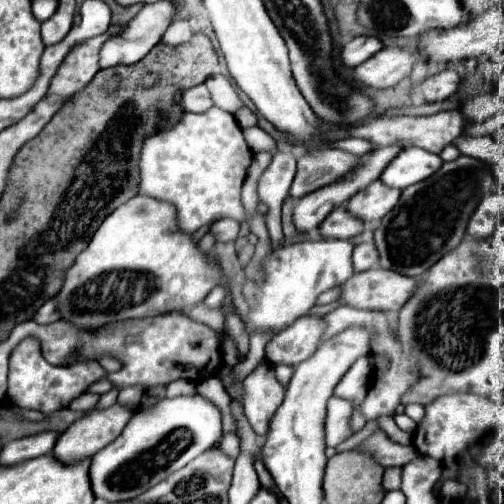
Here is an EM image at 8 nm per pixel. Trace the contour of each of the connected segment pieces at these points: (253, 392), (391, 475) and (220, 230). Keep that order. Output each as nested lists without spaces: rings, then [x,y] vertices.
[[[262,364],[243,381],[245,416],[257,434],[267,434],[273,412],[277,412],[285,388],[275,379],[275,368]]]
[[[385,468],[385,478],[383,478],[383,486],[385,486],[385,490],[389,492],[389,490],[399,490],[399,486],[401,486],[401,476],[403,476],[403,468]]]
[[[223,218],[223,220],[213,222],[209,226],[209,232],[213,234],[217,242],[235,242],[239,236],[239,222],[231,218]]]

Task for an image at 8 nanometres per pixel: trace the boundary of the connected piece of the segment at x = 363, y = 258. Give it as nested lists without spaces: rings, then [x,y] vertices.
[[[373,242],[369,244],[357,244],[353,250],[353,268],[355,272],[365,272],[369,268],[375,268],[379,264],[379,254]]]

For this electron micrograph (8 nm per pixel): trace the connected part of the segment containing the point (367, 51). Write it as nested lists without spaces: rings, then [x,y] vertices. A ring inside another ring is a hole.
[[[357,36],[351,42],[341,46],[341,62],[347,68],[355,68],[361,62],[365,62],[367,58],[371,58],[375,52],[379,52],[383,48],[381,40],[375,36]]]

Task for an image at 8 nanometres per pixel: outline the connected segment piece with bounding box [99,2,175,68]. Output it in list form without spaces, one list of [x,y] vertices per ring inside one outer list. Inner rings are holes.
[[[157,2],[157,4],[143,6],[141,12],[123,26],[121,34],[105,40],[105,44],[101,46],[101,52],[99,52],[99,68],[111,68],[111,66],[117,66],[117,64],[139,62],[155,44],[159,44],[163,32],[167,30],[167,26],[173,20],[173,14],[175,14],[173,2]]]

